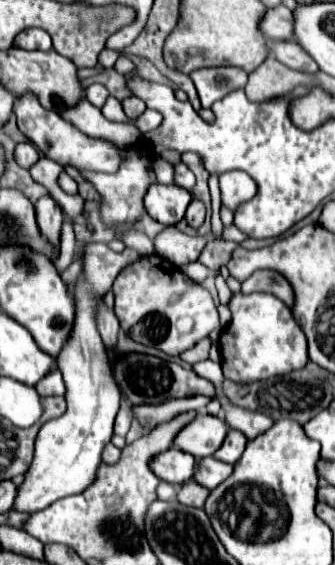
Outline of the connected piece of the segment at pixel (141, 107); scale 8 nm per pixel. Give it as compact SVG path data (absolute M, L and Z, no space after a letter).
M131 95L121 102L124 113L130 120L135 120L146 109L145 103L136 96Z

